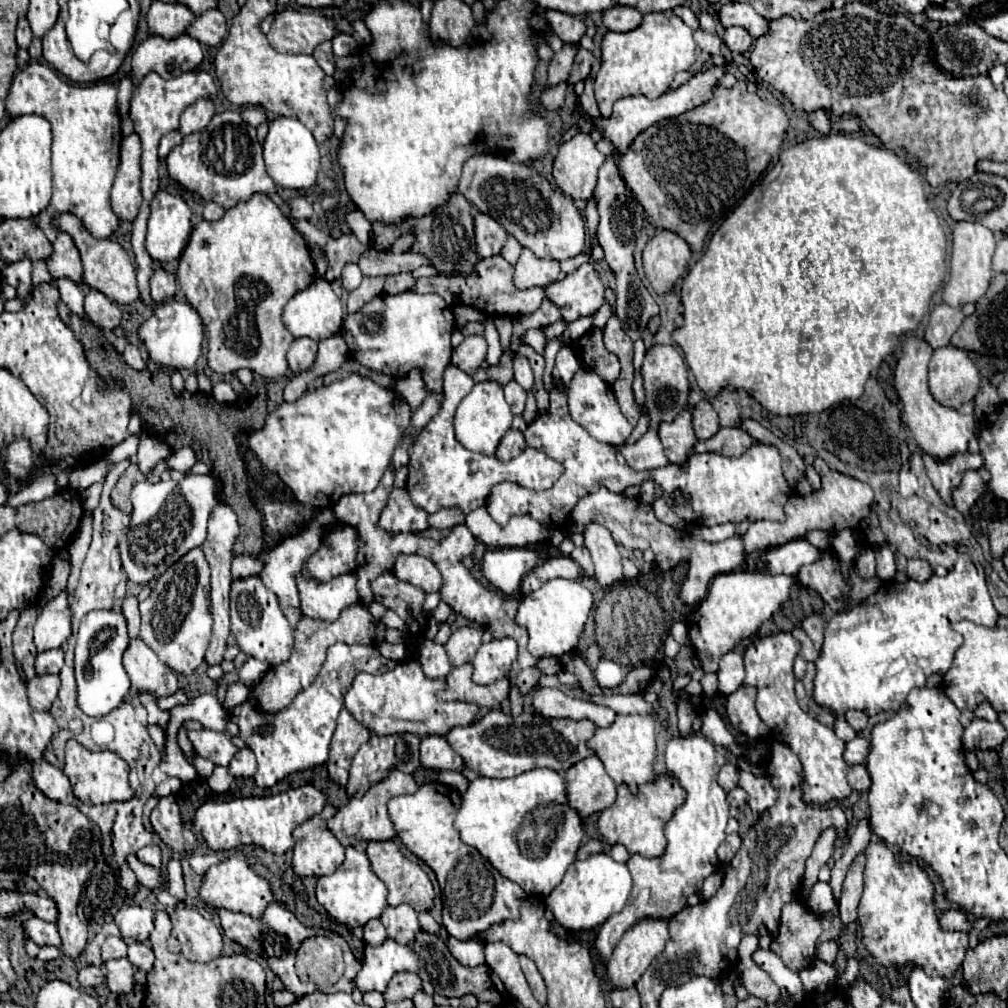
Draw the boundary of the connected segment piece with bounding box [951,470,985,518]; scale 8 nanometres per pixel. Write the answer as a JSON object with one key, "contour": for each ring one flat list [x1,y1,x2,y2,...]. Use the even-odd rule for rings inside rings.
{"contour":[[967,470,967,472,963,474,961,484,959,484,957,488,953,488,951,500,953,500,955,508,969,518,969,508,971,508,973,502,983,494,983,490,985,490,985,482,983,482,981,476,977,474,977,470]]}

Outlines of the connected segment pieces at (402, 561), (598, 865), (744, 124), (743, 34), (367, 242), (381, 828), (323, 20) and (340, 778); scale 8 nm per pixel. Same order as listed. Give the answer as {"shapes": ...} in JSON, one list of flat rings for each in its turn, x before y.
{"shapes":[[[417,554,399,556,393,574,399,580,405,580,405,582,421,588,427,594,439,592,439,588,441,588,441,572,425,556,417,556]],[[595,854,587,860,575,860,561,884,545,898,547,908,565,930,593,930,609,916,623,910,631,892,631,874,625,864,615,862,609,854]],[[737,80,733,88,717,88,709,102,643,130,623,154,617,154,617,148,607,140,599,140,595,146,605,156,619,156,617,170,625,180,625,186,645,208,649,224,679,234,691,246,691,252,697,254,701,252,711,226,741,204,759,176,767,170,769,162,779,154,787,128,789,118,781,106,763,102,757,94,749,94,747,84]],[[731,26,725,30,725,36,723,36,723,42,727,44,727,48,731,52,747,52,751,48,751,36,745,28,739,28,739,26]],[[359,208,351,210,351,212,347,214,345,222,347,222,349,230,357,236,357,240,359,240,363,246,371,246,371,244,373,244,373,240,371,240,371,222,365,218,365,214,363,214]],[[391,770,389,776,385,780,381,780,379,784,371,786,367,790,367,794,363,798,351,798,347,806,339,808,337,814,327,822,327,828,335,834,335,838,343,844,343,846,351,846,359,840,375,840,375,842,385,842,385,840,391,840,395,836,395,828,393,828,393,822,389,820,387,816,387,802,393,798,393,796,399,796,399,794,409,794,409,792,417,792,417,782,413,780,413,776,409,774,403,774,399,770]],[[285,10,279,12,271,26,271,46,277,52,311,54,315,46,333,40,339,34,333,18,315,12]],[[343,708,337,718,337,728,331,738,331,750,327,760,327,770,335,784,339,786,347,784,349,764,355,752,359,750,359,746,365,744,369,738,371,738,371,732]]]}

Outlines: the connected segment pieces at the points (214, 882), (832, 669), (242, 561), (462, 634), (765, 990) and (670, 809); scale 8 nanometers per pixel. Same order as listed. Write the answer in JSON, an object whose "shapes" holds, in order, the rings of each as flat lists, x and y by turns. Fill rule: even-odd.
{"shapes":[[[235,852,233,856,229,856,227,860,211,866,207,870,207,874,203,876,203,886,199,890,203,902,217,910,217,908,225,908,225,910,231,910,231,912,241,912,241,914,247,914,251,918,261,918,267,904,273,902,273,894,271,894,271,888,269,888,269,882,265,878,259,878,251,868,249,864,245,862,245,856,241,852]],[[967,553,959,556,955,568,949,570,947,576,931,576,923,584,917,580,907,580,903,584,883,582,881,588,859,606,853,606,847,612,837,612,827,622,821,656,815,662,815,702,833,712,849,708,867,712,867,716,875,716,881,710,897,712,911,688,925,686,927,676,945,674,953,664,953,654,963,644,963,636,951,628,955,622,968,619,995,628,997,618,999,614,993,605,987,581,973,566]],[[243,554,241,556,235,556,233,558,233,564,231,564,233,580,255,576,261,566,263,566,263,562,259,558,251,558,251,556,243,556]],[[475,624,457,628,449,636,449,640,445,642,449,662,453,666,461,666,465,662,471,662,475,652,477,652,477,648,481,646,481,634,483,634,483,630,479,626,475,626]],[[745,936,741,946,739,946,739,968,741,976,745,982,745,988,751,996,757,996,765,1000,767,1004,777,1002,780,997,779,988,775,988,775,982,763,972,751,958,751,954,757,950,757,938,755,936]],[[659,776,651,784,639,786,637,796,629,792,625,784,617,786,617,800,605,808,599,816,599,832,609,844,623,844,629,854,641,854,645,858,657,858,665,852,667,840,663,834,665,824,673,818,673,812,685,802,685,790,671,776]]]}

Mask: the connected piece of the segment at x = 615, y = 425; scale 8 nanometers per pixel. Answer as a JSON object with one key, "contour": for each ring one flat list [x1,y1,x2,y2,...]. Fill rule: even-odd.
{"contour":[[581,366,575,372,575,376,569,384,569,390,567,390,567,404,569,404,571,418,579,426,583,426,593,438,597,438,601,442,623,444,633,432,633,426,627,422,627,418,619,410,619,404,615,400,615,394,611,392,611,386,605,380,601,380,595,370,591,370,587,366]]}

